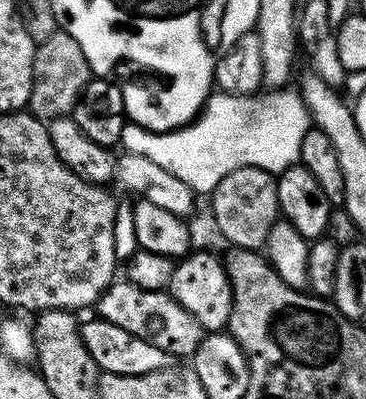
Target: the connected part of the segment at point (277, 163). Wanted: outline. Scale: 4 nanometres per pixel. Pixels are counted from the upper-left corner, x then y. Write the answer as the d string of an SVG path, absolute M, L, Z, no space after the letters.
M215 90L207 97L206 104L191 123L176 128L174 132L148 132L140 124L127 122L121 130L119 144L123 152L141 154L149 158L149 162L157 162L157 166L181 178L181 182L185 182L185 186L189 186L196 194L214 192L215 187L238 168L261 168L265 172L278 174L284 172L286 168L293 167L300 159L305 141L308 139L307 128L312 127L311 115L307 112L303 97L298 91L289 91L271 90L265 94L268 96L255 97L254 95L234 96L231 92Z

